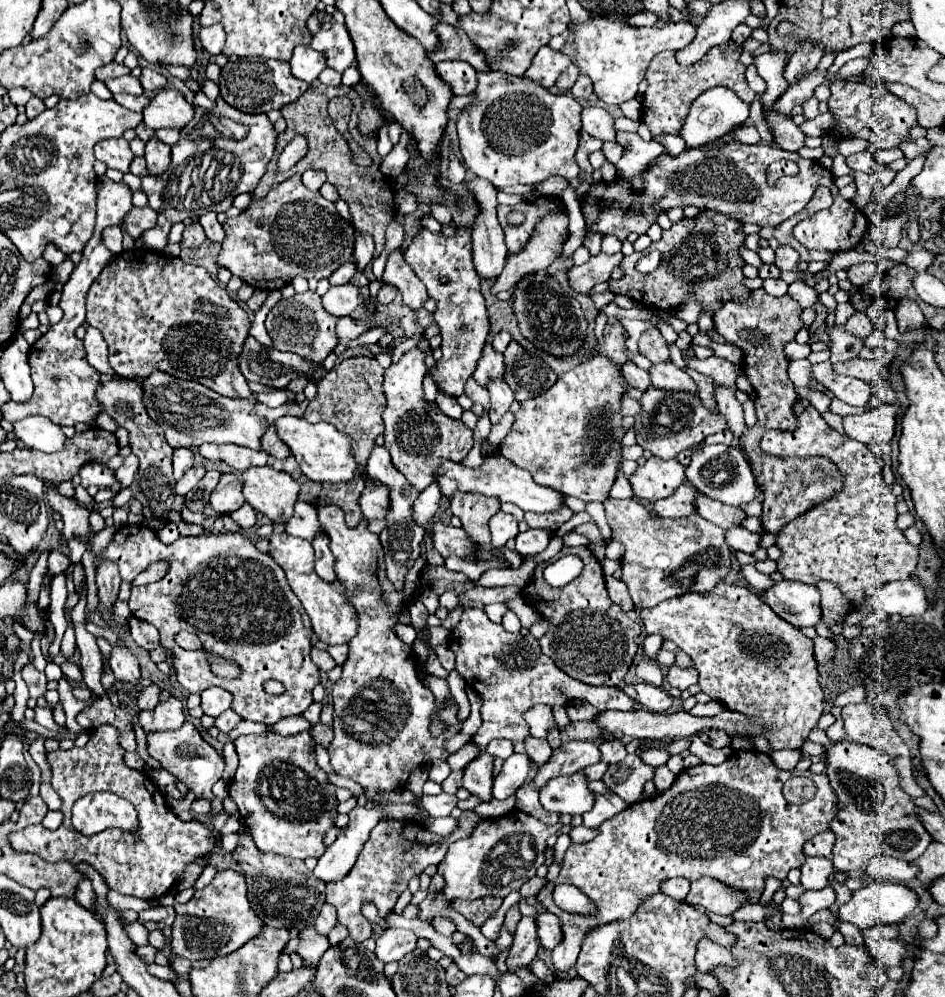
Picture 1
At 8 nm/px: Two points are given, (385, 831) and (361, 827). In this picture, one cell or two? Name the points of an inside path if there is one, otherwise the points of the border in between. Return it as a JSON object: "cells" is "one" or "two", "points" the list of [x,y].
{"cells":"two","points":[[343,879],[353,868],[365,843],[369,840],[371,831],[382,821]]}

